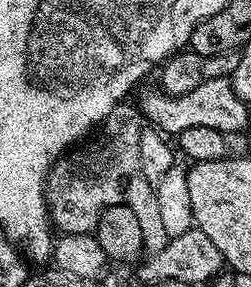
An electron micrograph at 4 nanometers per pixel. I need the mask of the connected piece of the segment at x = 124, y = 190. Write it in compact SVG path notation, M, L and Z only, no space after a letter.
M122 102L114 106L102 123L94 129L80 144L61 155L49 170L45 179L45 205L49 208L50 223L61 234L92 234L97 229L99 216L109 206L126 206L131 208L139 220L139 228L143 233L144 251L158 254L169 243L170 237L164 227L160 215L156 187L142 174L142 161L139 160L139 136L143 129L140 109L131 102Z

